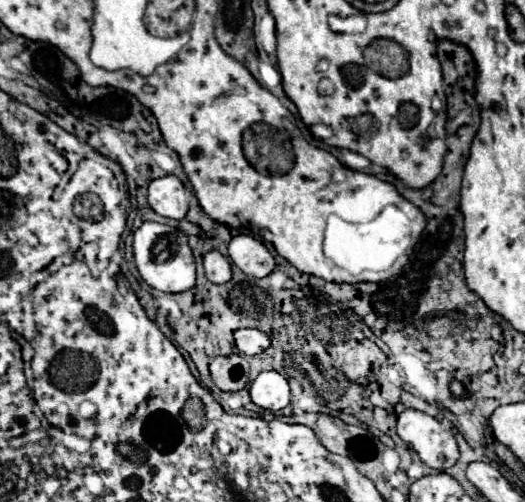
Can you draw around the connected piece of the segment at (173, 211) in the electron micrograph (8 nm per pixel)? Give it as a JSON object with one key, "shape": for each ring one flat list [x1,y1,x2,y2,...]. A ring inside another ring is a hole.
{"shape":[[174,175,152,179,148,187,148,205,162,217,184,219,188,213,188,191]]}

